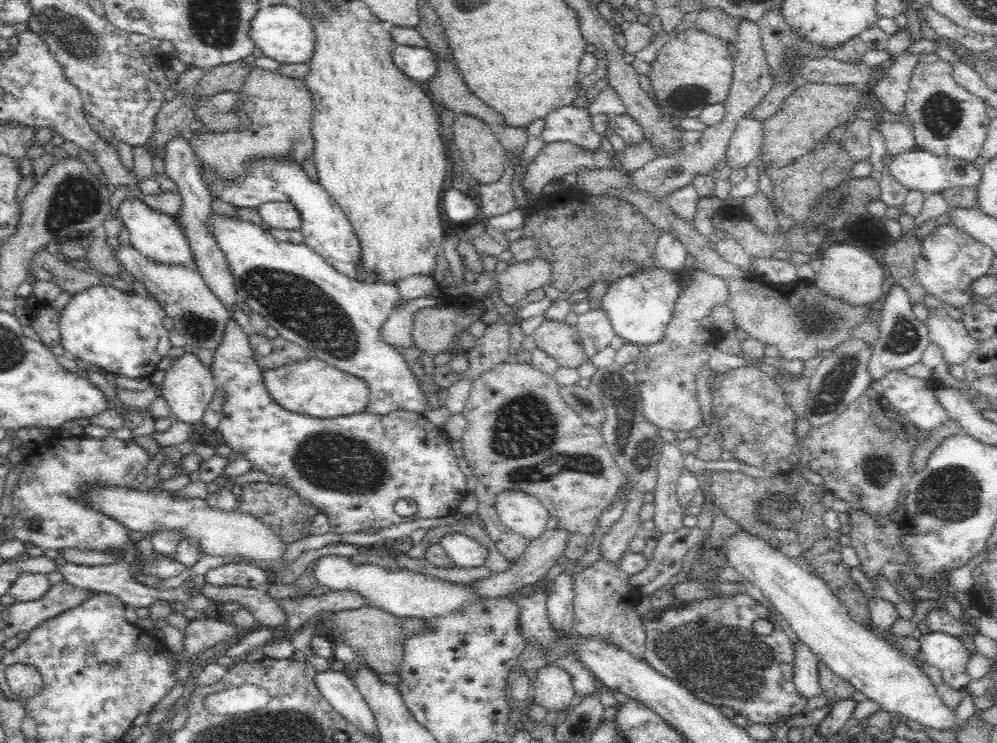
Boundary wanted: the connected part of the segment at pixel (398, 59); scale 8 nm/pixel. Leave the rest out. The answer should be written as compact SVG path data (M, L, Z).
M394 44L391 61L398 70L418 82L428 80L436 70L436 61L428 46L420 48Z

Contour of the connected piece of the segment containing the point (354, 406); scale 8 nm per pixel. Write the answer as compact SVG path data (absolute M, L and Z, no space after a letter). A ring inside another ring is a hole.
M310 357L300 362L266 369L263 377L268 393L281 407L314 418L334 418L364 412L370 400L370 389L364 379L344 372L322 359Z

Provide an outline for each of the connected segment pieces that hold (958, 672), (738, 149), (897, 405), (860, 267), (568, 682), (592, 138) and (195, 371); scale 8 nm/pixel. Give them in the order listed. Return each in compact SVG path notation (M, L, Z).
M932 632L921 635L920 654L942 672L944 682L954 689L962 690L971 682L966 673L966 664L971 653L962 643L960 637L943 632Z
M752 112L746 113L738 119L733 132L726 157L729 158L729 166L746 167L757 155L757 150L762 146L764 136L764 119L754 119Z
M890 369L878 380L878 388L884 398L889 400L891 410L898 410L903 414L903 421L917 430L933 430L944 424L949 419L948 411L936 397L935 381L915 377L904 369Z
M834 244L822 252L822 268L812 279L817 288L853 305L871 304L882 296L890 284L885 266L874 256L852 244Z
M550 664L541 667L536 676L536 692L533 701L544 706L548 712L564 711L570 707L575 695L573 679L568 670Z
M566 105L551 112L544 119L546 124L542 138L546 143L569 140L584 149L595 149L601 146L600 134L592 127L588 107Z
M186 352L178 360L174 360L171 369L166 371L166 378L160 385L160 389L170 412L174 414L177 421L184 424L196 424L201 420L203 414L208 410L208 404L212 404L217 390L211 369L192 352Z

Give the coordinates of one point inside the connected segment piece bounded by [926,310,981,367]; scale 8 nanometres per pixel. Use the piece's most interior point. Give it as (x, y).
(958, 345)

